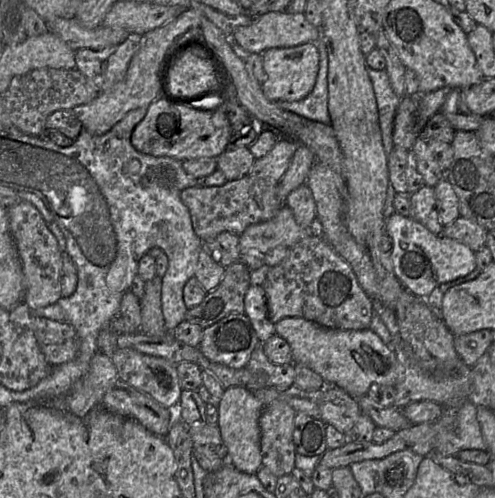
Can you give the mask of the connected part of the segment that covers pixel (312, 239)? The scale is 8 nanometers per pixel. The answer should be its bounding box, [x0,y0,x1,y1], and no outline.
[261,234,375,330]

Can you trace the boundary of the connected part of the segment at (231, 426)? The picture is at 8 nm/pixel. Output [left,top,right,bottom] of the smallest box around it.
[217,387,263,474]

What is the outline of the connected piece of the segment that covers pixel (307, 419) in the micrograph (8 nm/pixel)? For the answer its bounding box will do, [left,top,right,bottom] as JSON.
[293,413,328,456]

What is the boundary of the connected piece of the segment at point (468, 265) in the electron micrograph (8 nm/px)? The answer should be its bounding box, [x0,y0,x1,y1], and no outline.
[385,213,476,299]

